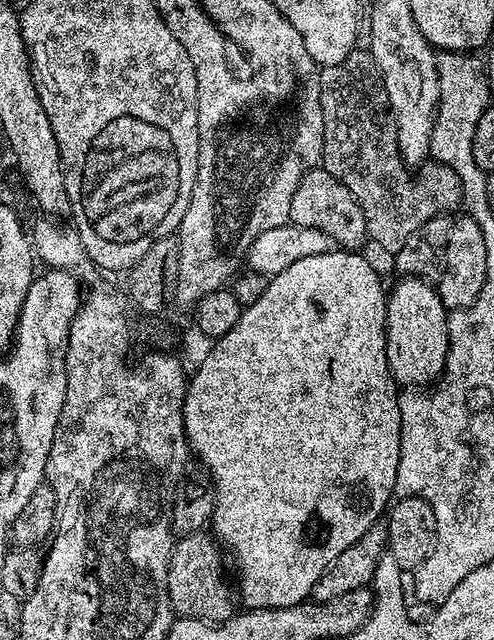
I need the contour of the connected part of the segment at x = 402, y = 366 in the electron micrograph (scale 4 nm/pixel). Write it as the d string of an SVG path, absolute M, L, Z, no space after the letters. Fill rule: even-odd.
M405 275L397 280L386 296L386 362L397 385L435 385L443 377L448 353L449 309L445 308L439 291L427 279Z

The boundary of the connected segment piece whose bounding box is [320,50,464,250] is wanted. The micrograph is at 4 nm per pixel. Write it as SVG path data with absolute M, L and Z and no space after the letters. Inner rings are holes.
M353 50L351 54L341 62L341 64L333 64L325 67L323 71L320 72L320 101L322 102L322 130L324 131L324 154L322 157L322 166L327 172L334 174L334 178L338 178L338 182L342 182L346 186L346 190L350 190L350 194L358 202L358 206L366 218L366 230L368 231L369 237L371 237L373 241L376 239L378 243L385 244L386 247L391 248L392 250L395 249L398 242L403 241L405 237L418 232L420 227L422 227L428 219L447 213L449 211L447 208L459 209L464 198L464 191L462 190L460 176L454 174L454 170L450 170L445 164L438 164L435 162L429 163L427 167L423 169L425 172L417 178L416 184L412 181L411 174L413 173L400 156L399 143L396 140L396 119L392 114L390 114L387 92L384 89L380 73L377 72L375 62L372 61L369 53L364 50L362 50L362 52L360 51L361 50Z

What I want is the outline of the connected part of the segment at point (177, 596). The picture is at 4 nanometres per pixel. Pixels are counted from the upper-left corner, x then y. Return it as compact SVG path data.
M204 530L181 535L175 541L166 583L168 600L172 603L172 611L177 617L202 620L205 624L221 623L219 551L221 552L221 549L217 541Z

